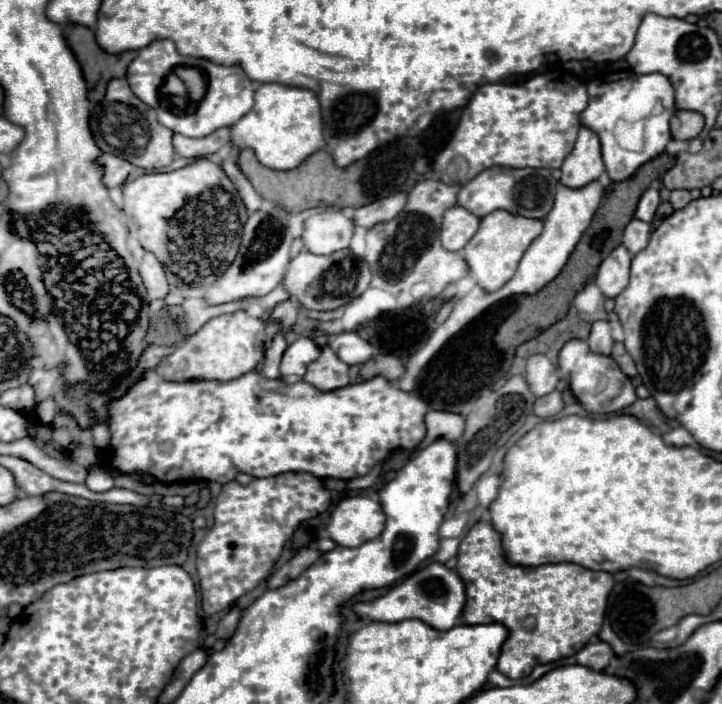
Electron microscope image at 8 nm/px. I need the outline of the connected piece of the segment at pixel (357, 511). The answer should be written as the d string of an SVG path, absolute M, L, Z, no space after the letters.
M349 496L335 506L327 532L339 546L355 548L381 536L385 520L387 516L377 500L369 496Z

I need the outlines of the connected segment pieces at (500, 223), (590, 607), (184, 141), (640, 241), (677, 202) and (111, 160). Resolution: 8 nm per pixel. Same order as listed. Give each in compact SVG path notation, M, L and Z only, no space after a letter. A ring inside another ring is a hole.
M497 210L481 218L481 226L477 234L469 240L469 244L463 250L469 264L469 276L485 290L501 288L513 276L521 256L541 232L543 232L541 218L527 218L519 214L509 214L505 210Z
M479 520L477 524L473 524L467 536L461 540L457 554L457 574L465 584L465 592L469 590L469 608L465 602L463 610L465 624L489 624L493 620L509 628L509 638L503 644L497 668L513 680L527 678L537 664L547 664L577 654L581 646L585 646L601 630L607 598L615 586L615 580L609 572L595 572L579 564L549 564L537 568L513 566L505 556L501 534L493 528L489 520ZM527 616L533 616L537 620L537 626L533 630L527 630L523 626L523 618Z
M219 128L217 132L203 136L203 138L187 138L181 134L173 136L173 146L179 156L185 158L205 158L209 154L215 154L221 146L231 142L231 130L229 128Z
M631 220L623 232L623 238L621 238L621 244L631 252L631 254L637 254L641 252L647 242L649 242L649 234L651 234L651 226L647 222L641 222L641 220Z
M673 190L669 202L673 204L673 208L685 208L691 200L693 200L693 198L691 198L689 190Z
M101 154L95 160L95 164L103 168L103 184L107 188L121 186L133 168L127 160L121 160L119 156L113 156L113 154Z

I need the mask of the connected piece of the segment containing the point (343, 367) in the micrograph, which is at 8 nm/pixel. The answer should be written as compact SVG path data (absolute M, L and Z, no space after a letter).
M325 346L321 350L321 356L313 364L309 364L303 380L325 392L337 390L349 384L349 366L337 358L333 348Z

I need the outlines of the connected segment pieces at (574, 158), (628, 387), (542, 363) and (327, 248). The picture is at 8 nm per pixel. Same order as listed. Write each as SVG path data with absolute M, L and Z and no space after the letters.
M581 126L577 142L561 166L561 182L569 188L581 188L591 180L597 180L603 170L605 164L601 158L599 136L593 130Z
M573 338L565 342L565 346L559 352L559 372L569 382L571 392L575 394L579 404L591 414L613 414L631 406L637 400L635 386L621 372L621 368L617 368L617 362L611 356L591 352L585 340Z
M535 354L527 360L525 378L529 382L529 388L533 388L533 394L539 398L539 396L545 396L545 394L555 390L555 386L559 382L559 372L547 360L547 356Z
M327 208L305 220L303 244L313 254L333 254L345 250L355 234L355 224L341 210Z

